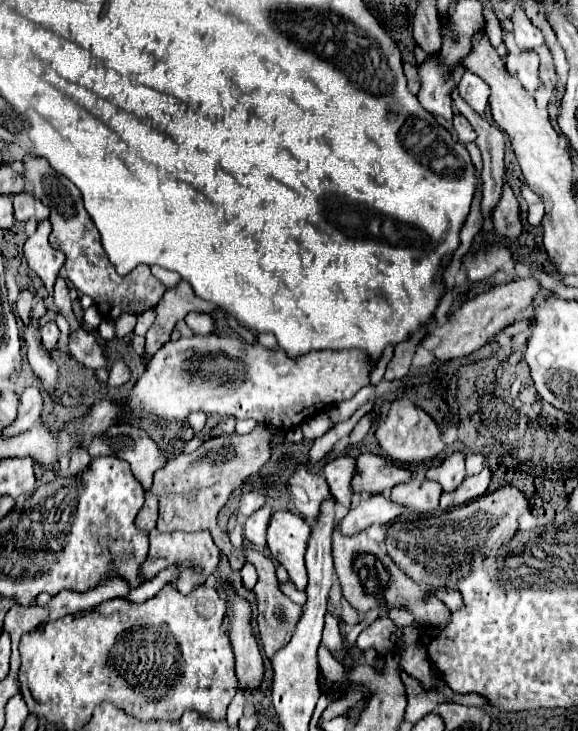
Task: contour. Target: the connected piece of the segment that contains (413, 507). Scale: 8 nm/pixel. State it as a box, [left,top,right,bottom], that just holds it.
[390,480,442,514]

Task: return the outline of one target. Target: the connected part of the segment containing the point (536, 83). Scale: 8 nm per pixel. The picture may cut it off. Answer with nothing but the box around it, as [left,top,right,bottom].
[504,52,544,92]

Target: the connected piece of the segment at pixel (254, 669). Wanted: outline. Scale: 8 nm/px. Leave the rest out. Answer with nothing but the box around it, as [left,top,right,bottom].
[224,582,264,692]

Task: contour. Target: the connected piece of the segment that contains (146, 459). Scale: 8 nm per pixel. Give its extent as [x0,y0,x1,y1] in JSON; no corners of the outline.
[88,426,168,488]

